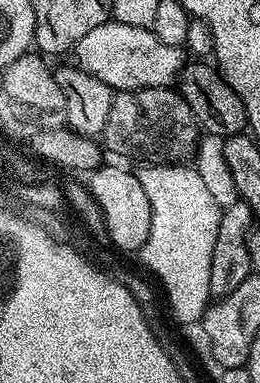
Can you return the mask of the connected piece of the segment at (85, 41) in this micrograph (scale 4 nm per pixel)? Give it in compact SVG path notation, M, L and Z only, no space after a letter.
M116 21L97 25L77 41L73 52L74 66L97 77L112 92L140 91L150 87L171 87L185 66L185 51L161 41L151 27L134 27Z

